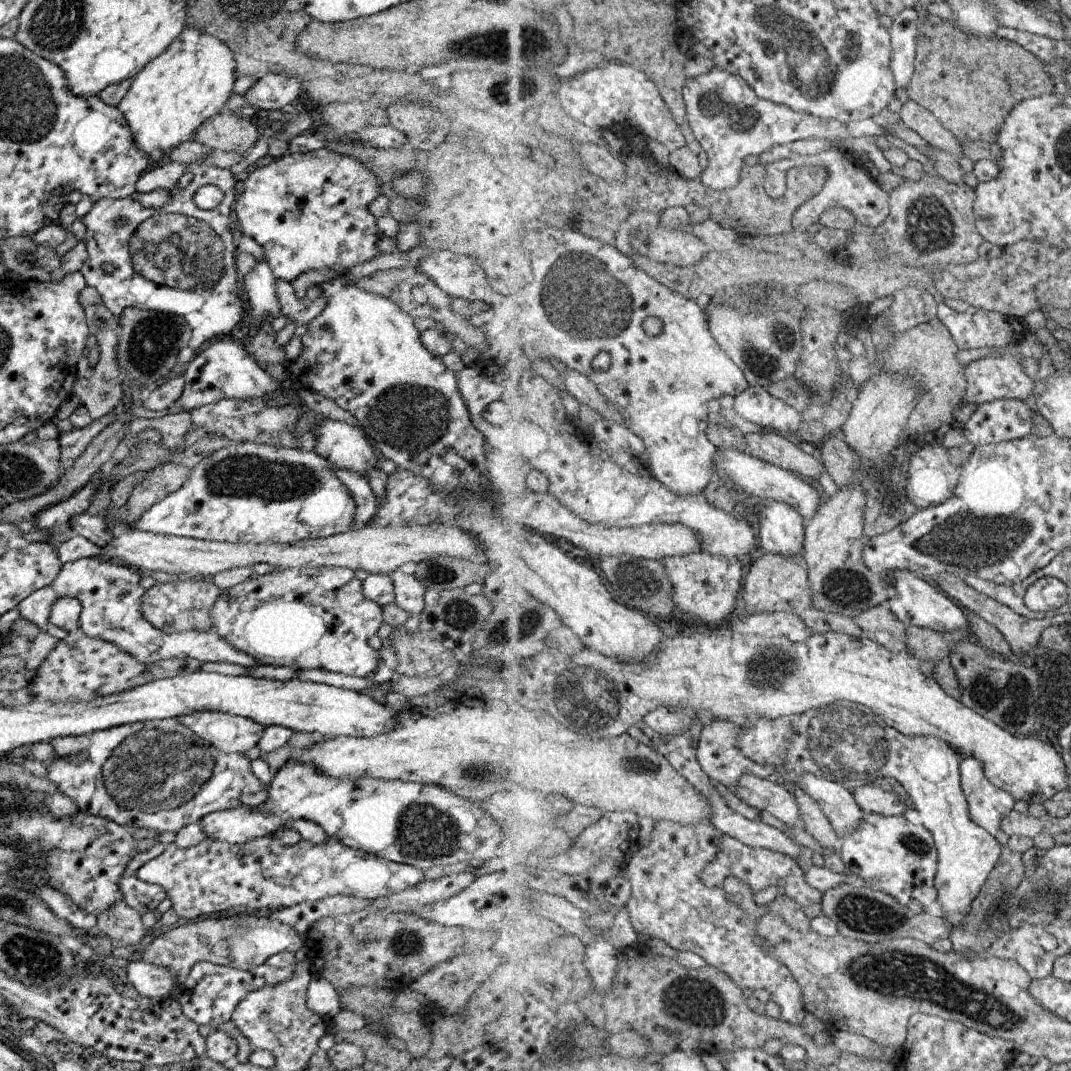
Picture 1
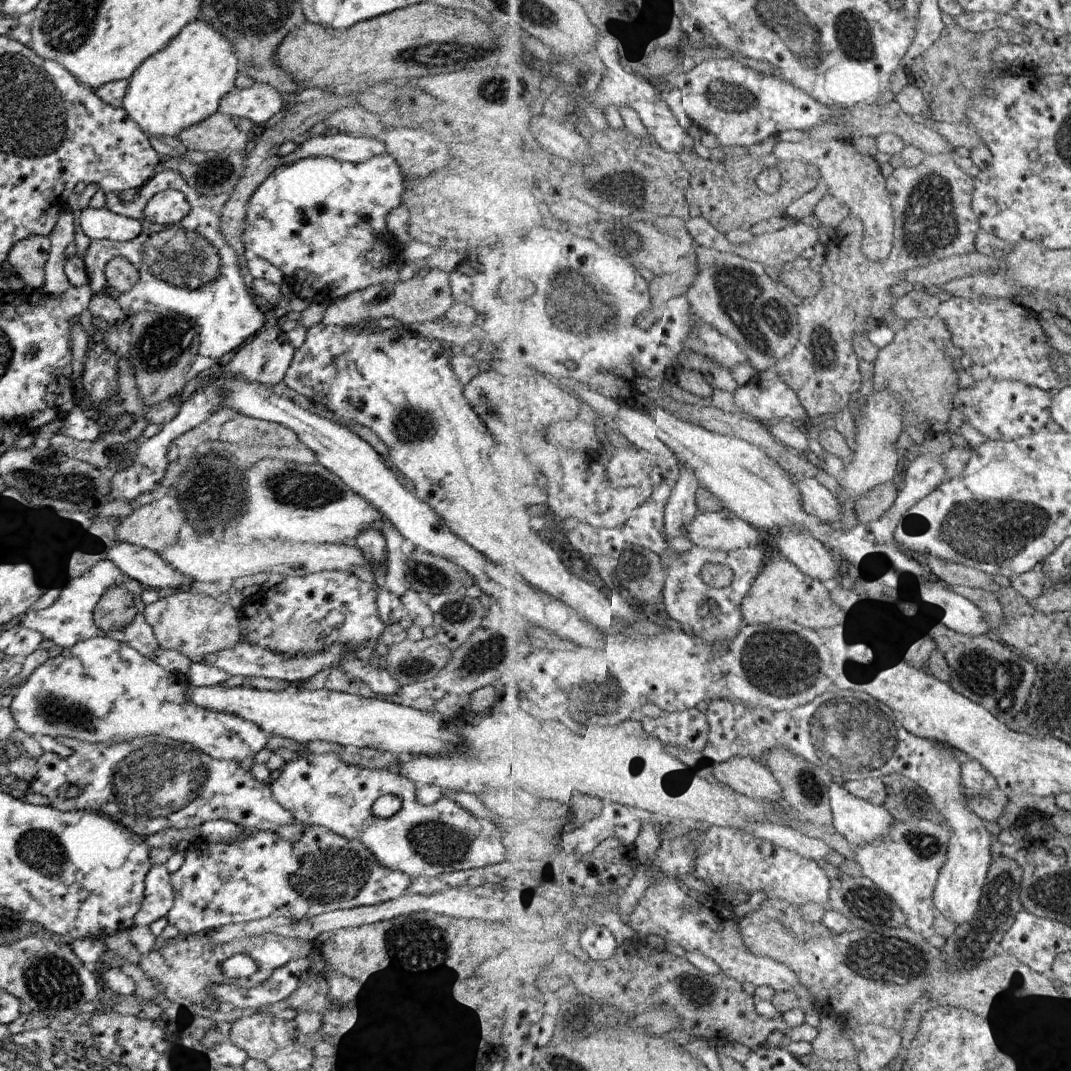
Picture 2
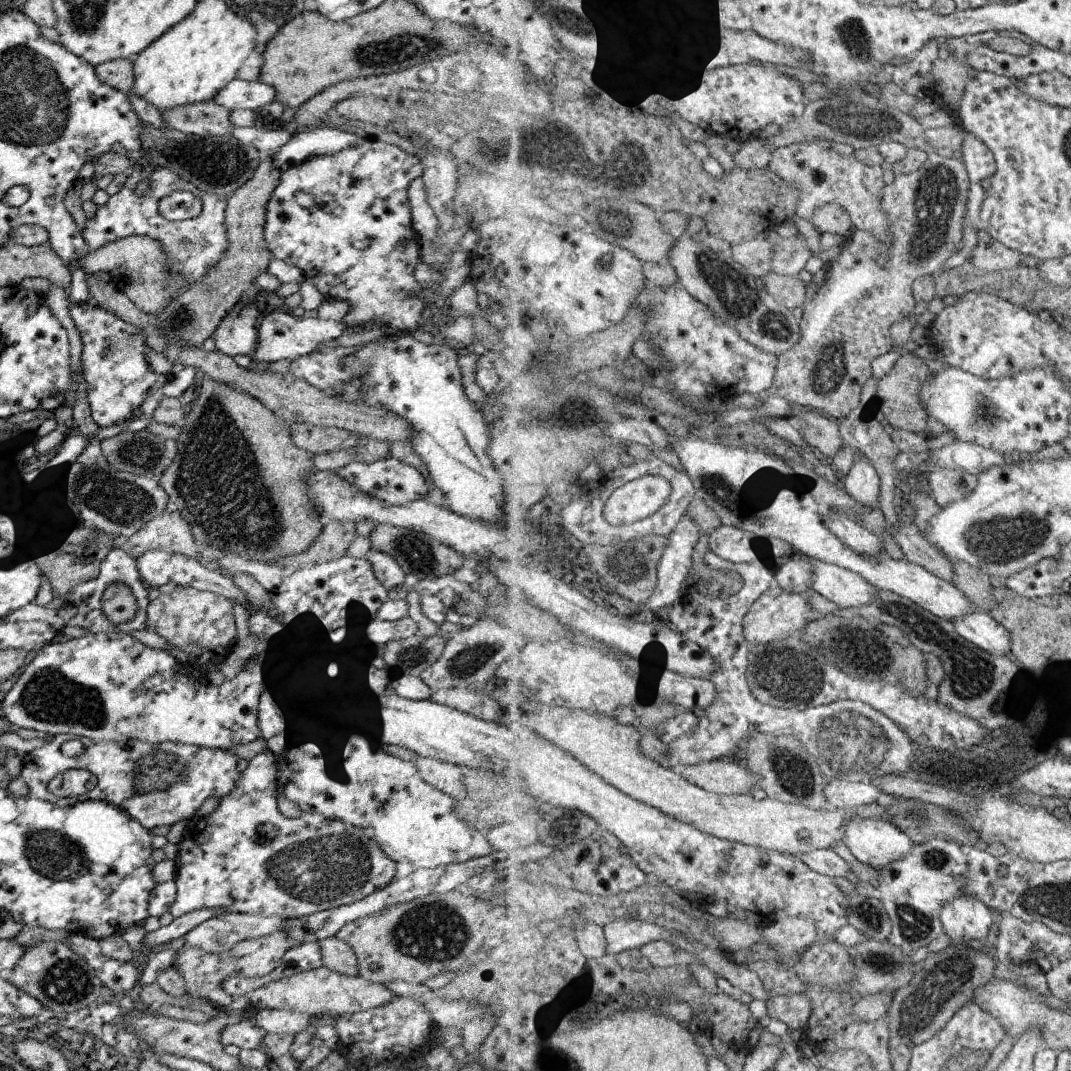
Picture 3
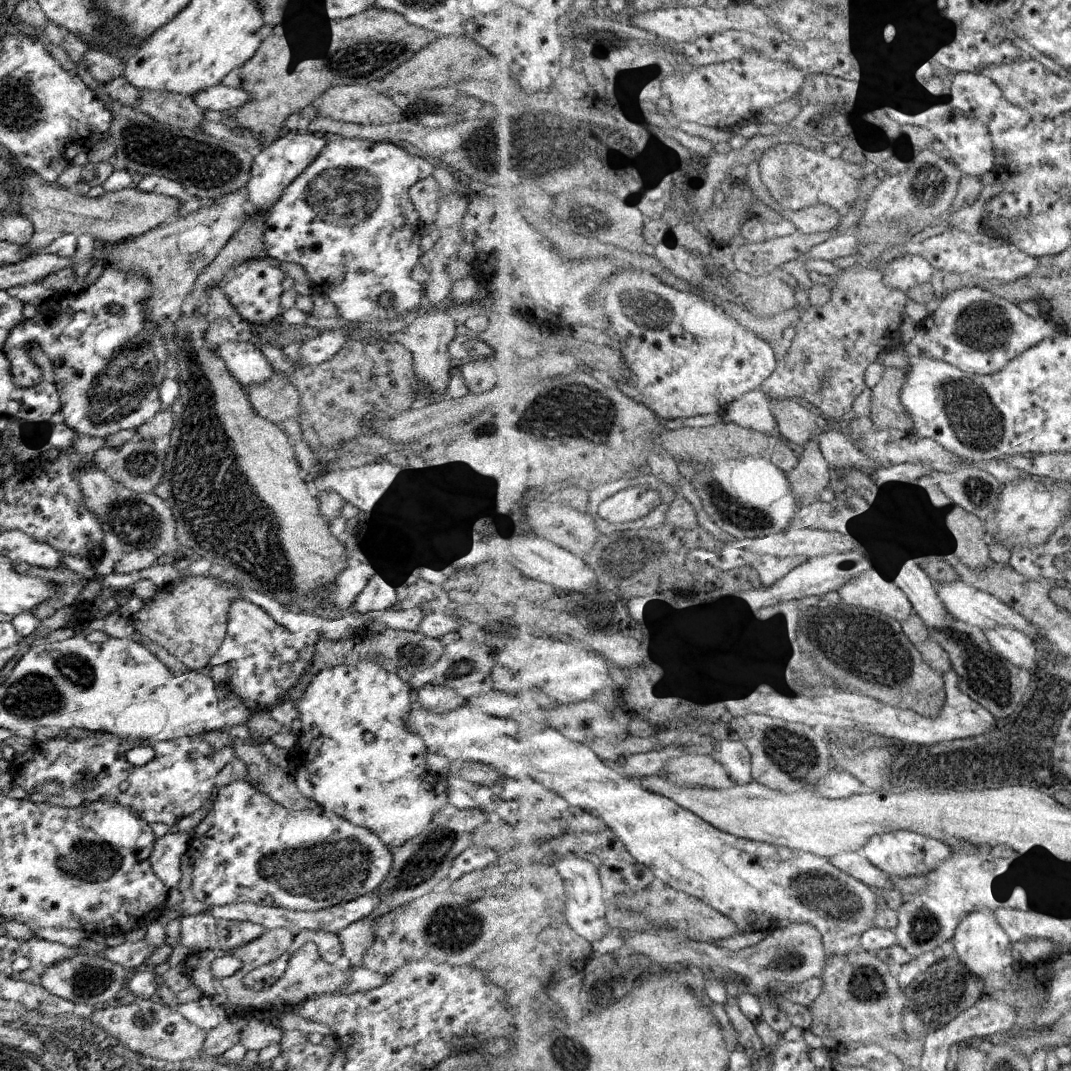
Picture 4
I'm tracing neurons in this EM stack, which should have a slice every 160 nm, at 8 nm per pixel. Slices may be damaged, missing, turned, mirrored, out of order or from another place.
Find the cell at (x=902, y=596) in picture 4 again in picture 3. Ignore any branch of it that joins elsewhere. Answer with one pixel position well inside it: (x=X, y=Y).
(x=847, y=589)

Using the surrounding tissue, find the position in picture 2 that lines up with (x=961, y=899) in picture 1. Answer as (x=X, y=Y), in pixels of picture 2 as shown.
(x=962, y=891)

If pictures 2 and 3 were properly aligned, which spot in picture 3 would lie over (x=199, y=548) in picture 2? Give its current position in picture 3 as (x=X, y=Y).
(x=200, y=540)

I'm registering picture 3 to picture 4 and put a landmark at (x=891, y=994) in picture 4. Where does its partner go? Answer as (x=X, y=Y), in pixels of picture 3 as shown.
(x=880, y=997)

